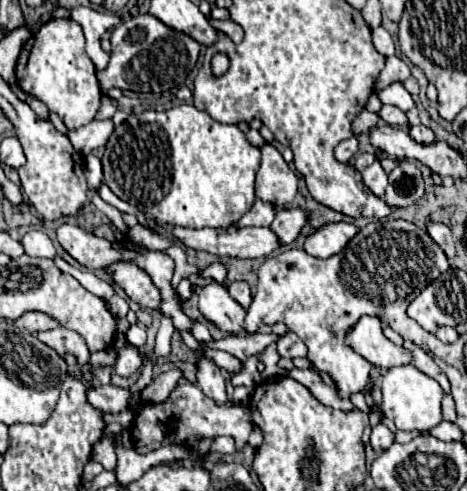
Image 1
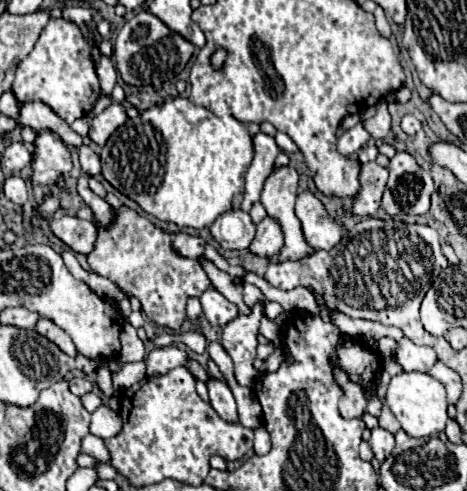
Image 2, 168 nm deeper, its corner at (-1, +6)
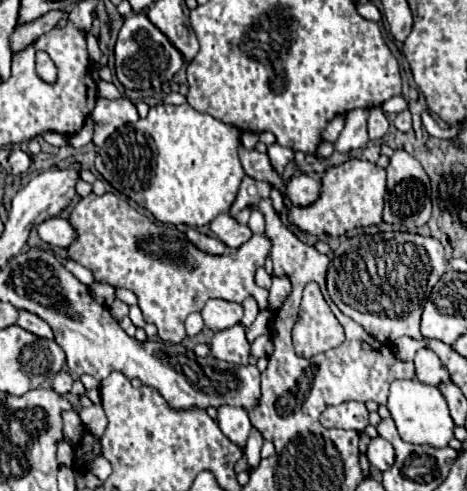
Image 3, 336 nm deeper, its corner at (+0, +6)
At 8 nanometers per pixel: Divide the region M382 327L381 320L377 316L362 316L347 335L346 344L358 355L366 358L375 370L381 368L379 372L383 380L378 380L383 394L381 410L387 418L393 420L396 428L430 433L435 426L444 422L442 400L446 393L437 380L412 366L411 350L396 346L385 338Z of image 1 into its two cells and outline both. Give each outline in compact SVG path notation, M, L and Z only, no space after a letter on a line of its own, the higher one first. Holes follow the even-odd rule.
M362 316L347 335L346 344L366 358L375 370L381 368L379 372L412 364L411 350L385 338L382 327L377 316Z
M412 364L392 367L380 375L383 376L383 380L378 380L383 394L381 410L387 418L393 420L398 430L430 433L435 426L444 422L442 400L446 393L437 380Z

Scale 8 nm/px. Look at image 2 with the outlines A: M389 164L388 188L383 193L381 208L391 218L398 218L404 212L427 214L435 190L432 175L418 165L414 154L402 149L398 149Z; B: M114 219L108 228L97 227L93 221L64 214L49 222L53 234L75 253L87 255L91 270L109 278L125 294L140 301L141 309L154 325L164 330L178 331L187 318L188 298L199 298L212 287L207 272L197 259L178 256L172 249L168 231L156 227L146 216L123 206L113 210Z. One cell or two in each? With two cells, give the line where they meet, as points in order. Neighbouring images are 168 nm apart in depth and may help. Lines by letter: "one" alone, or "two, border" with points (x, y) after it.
A: one
B: two, border (97, 227), (97, 237), (93, 249), (86, 254)

